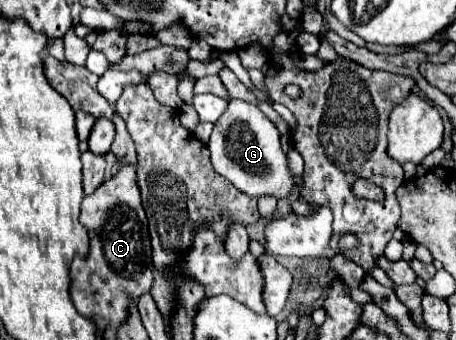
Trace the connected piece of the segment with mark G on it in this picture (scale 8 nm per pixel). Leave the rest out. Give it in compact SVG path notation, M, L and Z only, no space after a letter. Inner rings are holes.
M231 99L225 113L215 121L207 147L211 151L213 169L253 199L275 197L277 201L285 201L299 189L287 153L279 143L279 129L253 103Z

